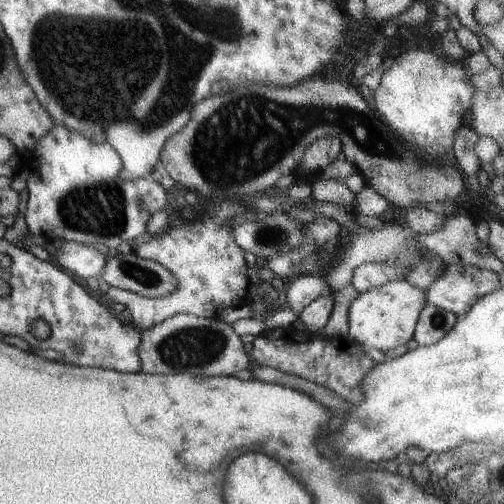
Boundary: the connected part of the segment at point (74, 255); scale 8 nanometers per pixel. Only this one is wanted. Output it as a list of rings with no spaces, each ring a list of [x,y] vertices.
[[[64,241],[54,256],[62,268],[84,280],[100,279],[108,264],[108,258],[95,247],[72,241]]]

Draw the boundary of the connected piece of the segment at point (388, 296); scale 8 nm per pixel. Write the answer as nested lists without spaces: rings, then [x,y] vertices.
[[[405,278],[372,288],[364,294],[359,294],[348,308],[349,338],[357,344],[372,346],[383,352],[404,346],[414,338],[420,312],[426,303],[425,292],[412,286]]]

